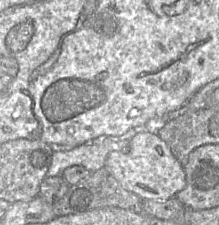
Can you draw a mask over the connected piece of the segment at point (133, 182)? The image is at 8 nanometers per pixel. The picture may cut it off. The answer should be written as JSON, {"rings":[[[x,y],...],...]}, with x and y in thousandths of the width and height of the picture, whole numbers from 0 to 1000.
{"rings":[[[689,573],[621,582],[562,662],[498,676],[475,742],[562,836],[626,862],[648,889],[758,893],[804,876],[849,831],[840,738],[763,636]]]}

